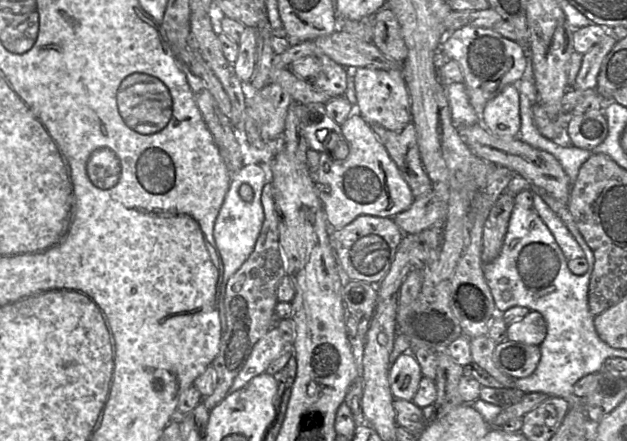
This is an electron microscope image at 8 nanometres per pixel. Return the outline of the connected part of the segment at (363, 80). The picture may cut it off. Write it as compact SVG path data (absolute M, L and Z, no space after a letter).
M368 67L354 69L355 112L370 125L397 131L411 122L409 94L400 70L381 70Z

